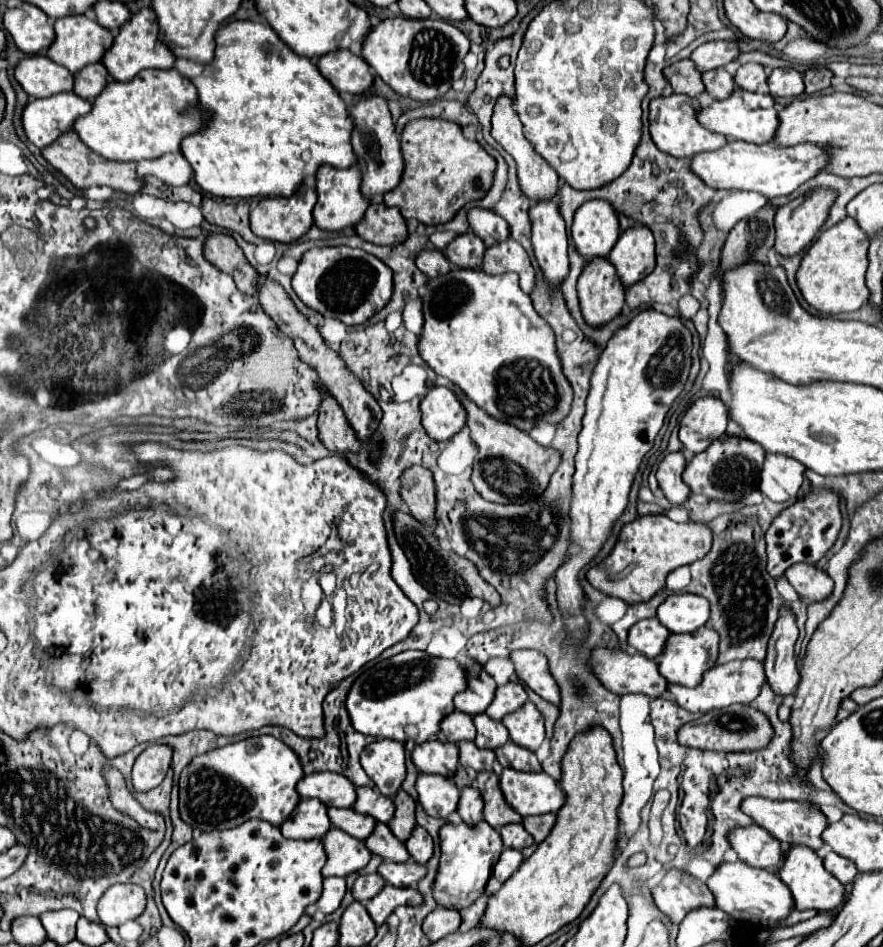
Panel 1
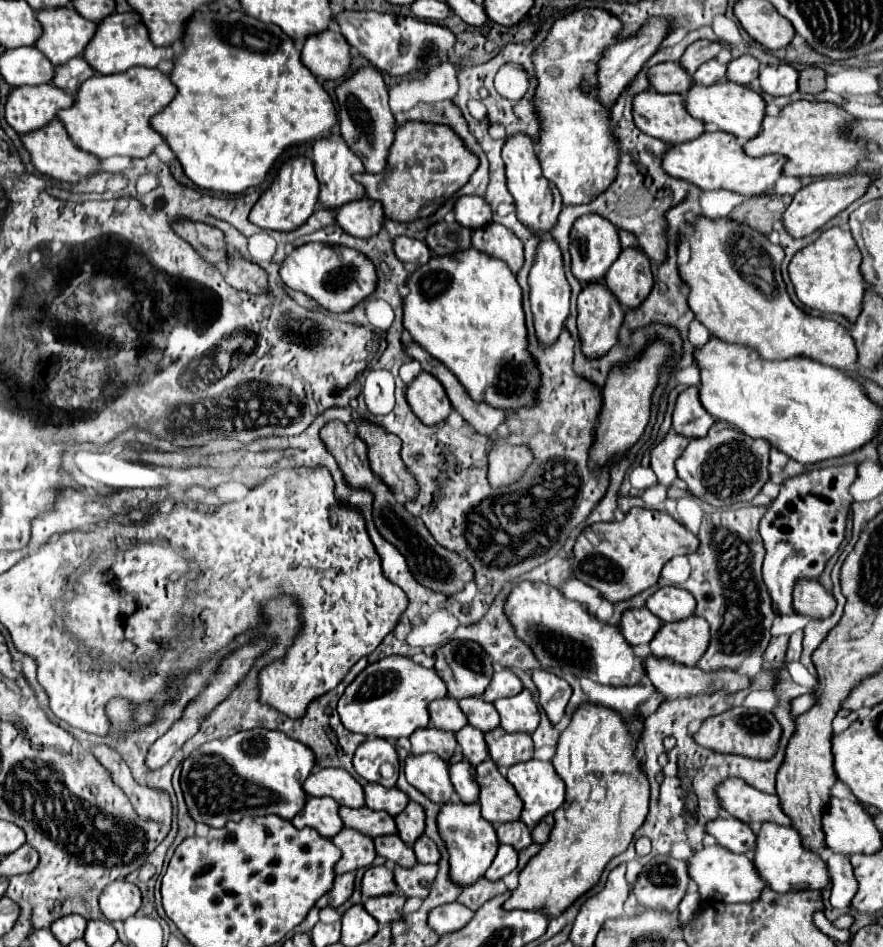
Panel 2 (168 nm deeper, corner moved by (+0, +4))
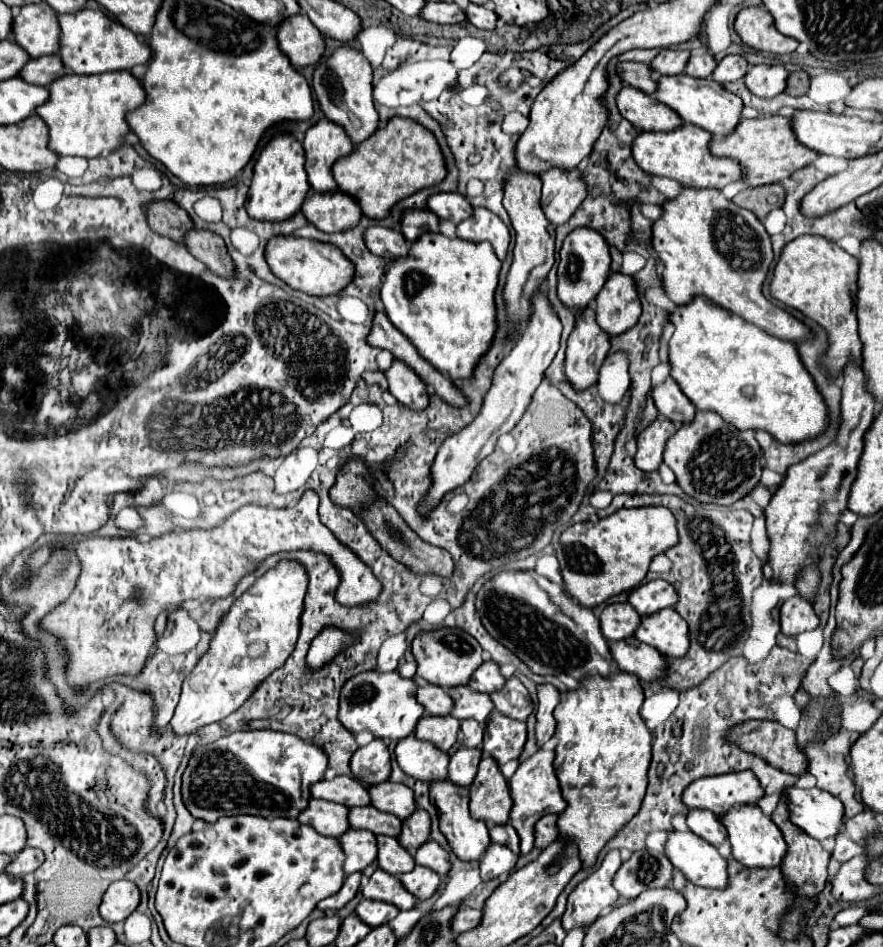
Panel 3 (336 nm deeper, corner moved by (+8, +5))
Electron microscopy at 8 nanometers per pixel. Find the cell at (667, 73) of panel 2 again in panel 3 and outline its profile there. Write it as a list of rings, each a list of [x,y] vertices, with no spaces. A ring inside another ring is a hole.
[[[618,63],[616,73],[622,83],[628,83],[648,95],[656,91],[656,81],[652,79],[652,71],[646,63]]]

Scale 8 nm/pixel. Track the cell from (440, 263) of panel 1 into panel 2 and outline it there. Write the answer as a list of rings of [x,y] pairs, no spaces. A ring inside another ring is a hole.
[[[406,236],[394,238],[394,252],[402,262],[412,262],[414,266],[424,266],[432,258],[432,252],[424,240],[406,238]]]

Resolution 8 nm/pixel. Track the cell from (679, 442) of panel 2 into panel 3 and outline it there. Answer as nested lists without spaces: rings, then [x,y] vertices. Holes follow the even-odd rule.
[[[656,417],[646,429],[636,435],[636,455],[634,463],[638,469],[650,473],[662,463],[662,453],[666,439],[676,431],[676,425],[664,417]]]

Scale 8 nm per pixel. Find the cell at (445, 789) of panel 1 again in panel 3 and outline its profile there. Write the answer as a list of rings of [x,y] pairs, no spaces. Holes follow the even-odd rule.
[[[414,735],[398,741],[394,749],[400,769],[416,779],[434,781],[448,777],[448,755],[432,743],[420,741]]]

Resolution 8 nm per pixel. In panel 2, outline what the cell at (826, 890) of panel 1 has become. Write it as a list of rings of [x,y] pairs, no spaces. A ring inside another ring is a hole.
[[[762,824],[758,830],[756,840],[756,856],[754,864],[758,874],[766,880],[766,884],[780,894],[792,892],[792,890],[822,890],[830,882],[830,874],[826,870],[826,862],[812,850],[804,848],[802,836],[788,826],[778,824]]]

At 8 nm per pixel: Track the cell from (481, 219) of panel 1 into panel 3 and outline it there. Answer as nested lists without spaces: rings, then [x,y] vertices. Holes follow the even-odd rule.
[[[436,193],[436,195],[428,197],[426,207],[434,215],[438,215],[438,219],[448,219],[456,225],[460,221],[468,219],[468,215],[472,213],[470,201],[460,193]]]

